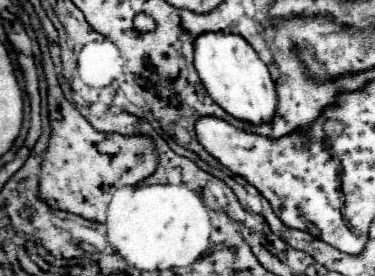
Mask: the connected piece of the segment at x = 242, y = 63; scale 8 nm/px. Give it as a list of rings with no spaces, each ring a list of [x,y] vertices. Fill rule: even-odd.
[[[204,33],[194,41],[194,67],[208,95],[232,117],[254,125],[274,119],[278,107],[274,81],[268,67],[242,37],[232,33]]]

